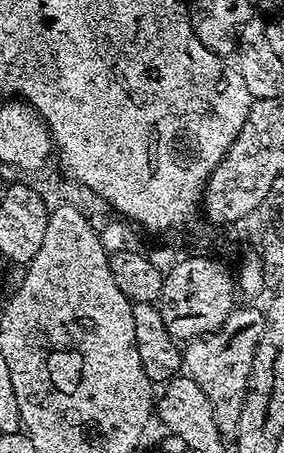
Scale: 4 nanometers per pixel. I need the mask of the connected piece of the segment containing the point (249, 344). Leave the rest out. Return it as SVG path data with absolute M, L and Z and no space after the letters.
M229 315L220 330L200 338L198 342L190 343L189 346L189 375L212 402L219 430L224 436L234 435L241 417L242 404L251 380L255 349L258 348L255 334L262 332L251 330L251 334L243 334L243 326L235 326L235 318Z

